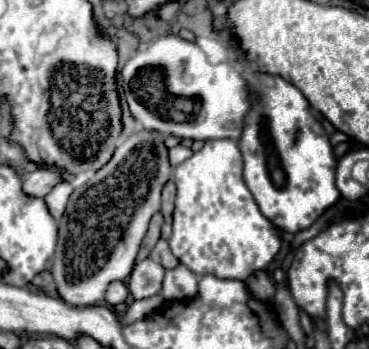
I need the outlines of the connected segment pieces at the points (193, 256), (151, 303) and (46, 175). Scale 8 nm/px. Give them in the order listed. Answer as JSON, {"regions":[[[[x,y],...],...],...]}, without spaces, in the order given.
{"regions":[[[[212,139],[190,159],[174,169],[174,183],[178,187],[170,249],[182,265],[190,267],[196,275],[214,275],[218,279],[246,279],[266,265],[280,251],[276,227],[260,213],[250,189],[242,179],[242,153],[232,139]]],[[[154,295],[154,297],[142,299],[142,301],[134,301],[134,303],[126,309],[126,313],[124,313],[124,317],[122,317],[122,323],[124,323],[124,325],[132,325],[134,321],[140,321],[140,319],[146,319],[146,317],[154,315],[154,313],[162,307],[162,303],[164,303],[162,295]]],[[[38,167],[22,177],[22,191],[30,197],[44,197],[56,183],[60,183],[60,173],[56,169]]]]}

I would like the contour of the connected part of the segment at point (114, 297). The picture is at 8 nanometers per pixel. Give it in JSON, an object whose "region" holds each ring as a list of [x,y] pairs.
{"region":[[[114,281],[114,283],[110,283],[110,287],[106,289],[106,303],[108,303],[108,305],[122,303],[122,301],[126,301],[126,297],[128,297],[128,287],[126,287],[122,281]]]}

